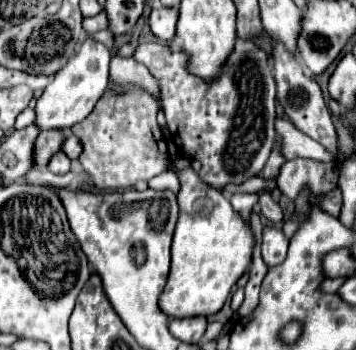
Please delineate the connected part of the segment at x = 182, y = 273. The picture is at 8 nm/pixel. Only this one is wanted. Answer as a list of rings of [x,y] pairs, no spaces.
[[[180,155],[173,161],[181,189],[179,197],[179,221],[171,247],[171,271],[167,285],[159,297],[159,307],[169,317],[209,317],[217,313],[237,279],[249,269],[253,253],[251,227],[233,211],[229,199],[211,189],[191,167],[191,159]]]

